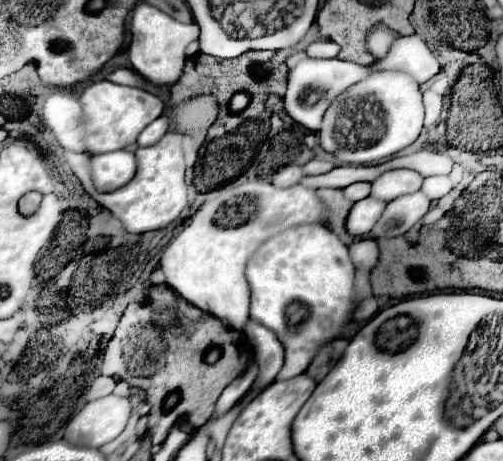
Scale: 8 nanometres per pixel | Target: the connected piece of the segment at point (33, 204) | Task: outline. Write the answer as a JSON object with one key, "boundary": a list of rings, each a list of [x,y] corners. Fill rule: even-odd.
{"boundary":[[[29,192],[19,200],[19,212],[29,216],[39,208],[39,204],[41,204],[41,194],[39,192]]]}

